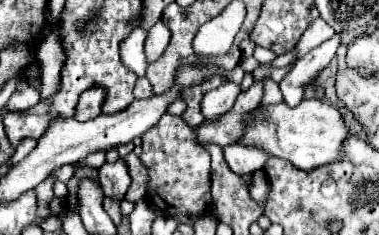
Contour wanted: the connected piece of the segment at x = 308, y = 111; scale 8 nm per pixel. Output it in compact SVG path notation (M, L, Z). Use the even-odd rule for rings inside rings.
M304 100L296 108L290 108L288 104L276 104L250 112L246 116L246 134L240 142L246 146L258 146L276 158L284 158L300 170L314 170L318 166L342 160L342 148L348 136L350 130L336 106L324 104L320 100Z

